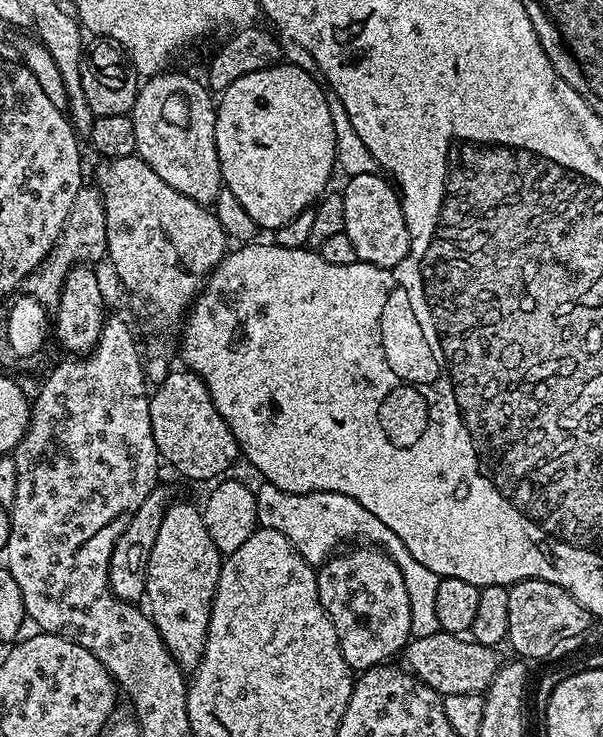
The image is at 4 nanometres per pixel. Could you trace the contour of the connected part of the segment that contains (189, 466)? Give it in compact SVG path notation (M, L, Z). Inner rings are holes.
M187 370L179 371L169 371L150 396L150 430L154 434L156 451L167 467L169 464L177 468L182 475L192 480L215 481L227 473L224 471L235 462L236 456L238 460L241 450L230 426L226 426L218 414L202 378Z

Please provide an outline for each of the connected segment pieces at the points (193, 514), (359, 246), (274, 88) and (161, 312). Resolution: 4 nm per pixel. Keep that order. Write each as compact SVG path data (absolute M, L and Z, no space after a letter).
M169 503L166 514L162 518L162 526L158 529L158 538L154 542L154 550L150 550L148 577L144 587L144 596L148 605L150 619L160 631L168 652L176 663L185 670L195 670L202 662L202 654L206 650L206 638L210 626L210 610L214 602L214 594L220 577L222 553L214 546L214 538L210 538L210 530L206 530L203 511L192 504Z
M377 173L358 174L357 176L347 177L348 185L342 189L344 205L346 206L346 226L344 232L354 242L354 254L361 265L374 268L393 268L406 258L410 250L410 234L406 226L404 211L400 205L400 197L397 189L383 175Z
M287 62L246 74L246 78L238 78L234 86L219 93L216 104L216 149L224 187L232 191L238 202L242 202L250 218L254 218L261 229L281 228L290 222L290 218L317 203L312 196L312 188L320 162L326 158L324 144L328 144L328 124L331 121L325 93L324 84L314 82L306 70Z
M127 156L126 158L114 158L113 160L104 160L101 168L96 172L95 187L99 188L102 198L104 199L104 209L106 210L106 242L108 243L107 259L112 259L112 268L116 271L118 279L124 283L124 288L140 303L140 308L144 312L152 315L152 324L156 328L168 328L171 324L179 325L185 319L186 313L191 309L193 300L200 294L201 288L204 287L207 279L211 276L212 271L224 259L230 248L228 236L222 230L222 226L218 222L215 211L209 210L205 205L194 202L190 198L186 198L186 194L178 194L178 190L174 190L174 186L166 186L166 182L162 182L162 178L158 178L158 174L154 174L154 170L150 170L150 166L146 166L146 162L141 156Z

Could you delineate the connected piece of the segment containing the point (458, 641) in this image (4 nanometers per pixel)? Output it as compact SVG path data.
M439 631L429 636L409 639L402 660L413 676L426 682L426 686L430 686L440 696L446 697L450 694L487 692L502 663L502 657L498 653L496 648L482 646L474 639L461 638L455 632Z

